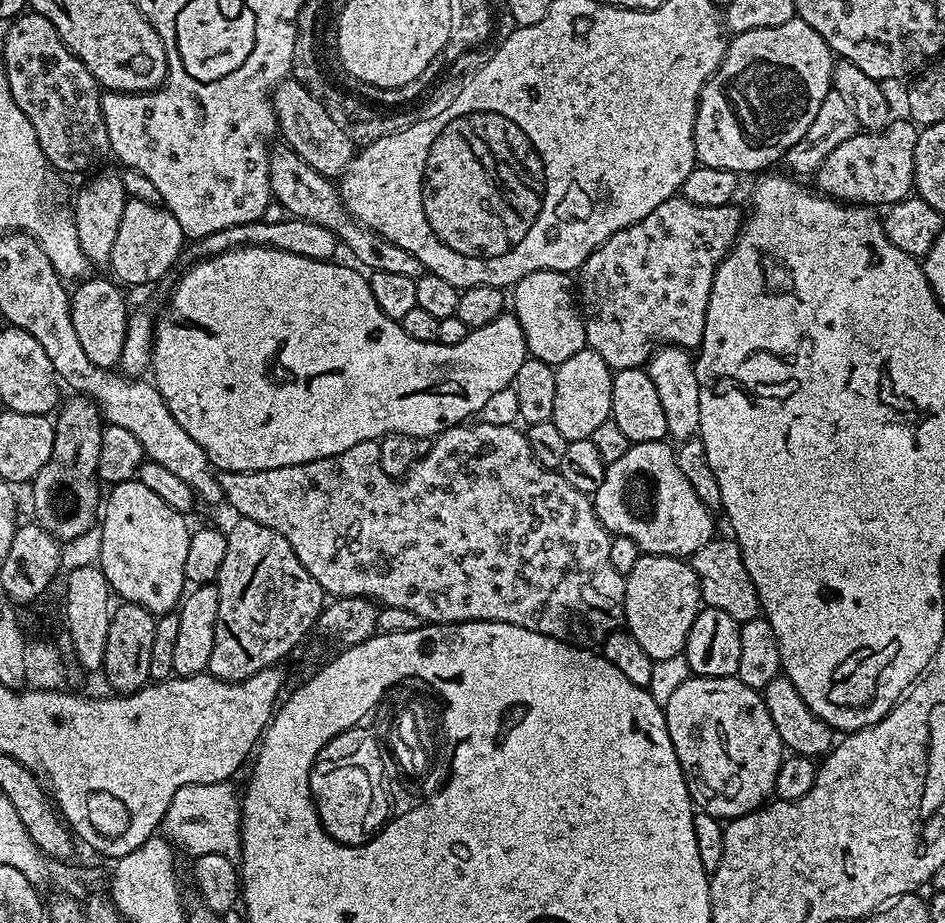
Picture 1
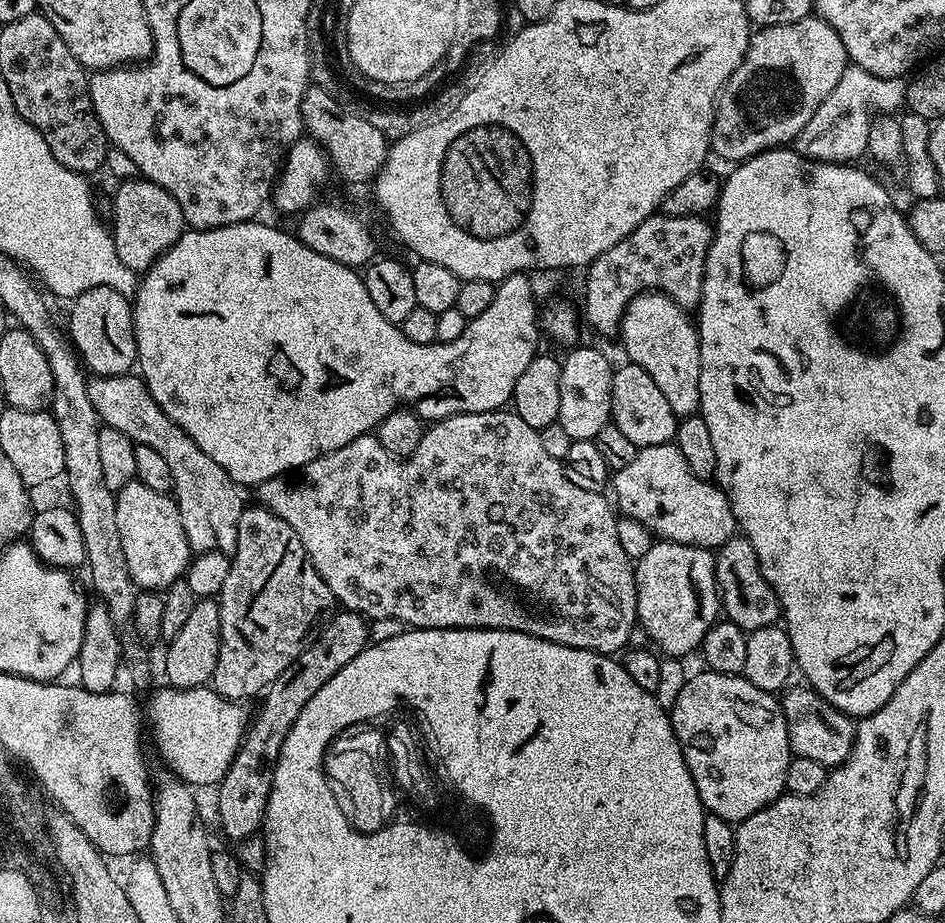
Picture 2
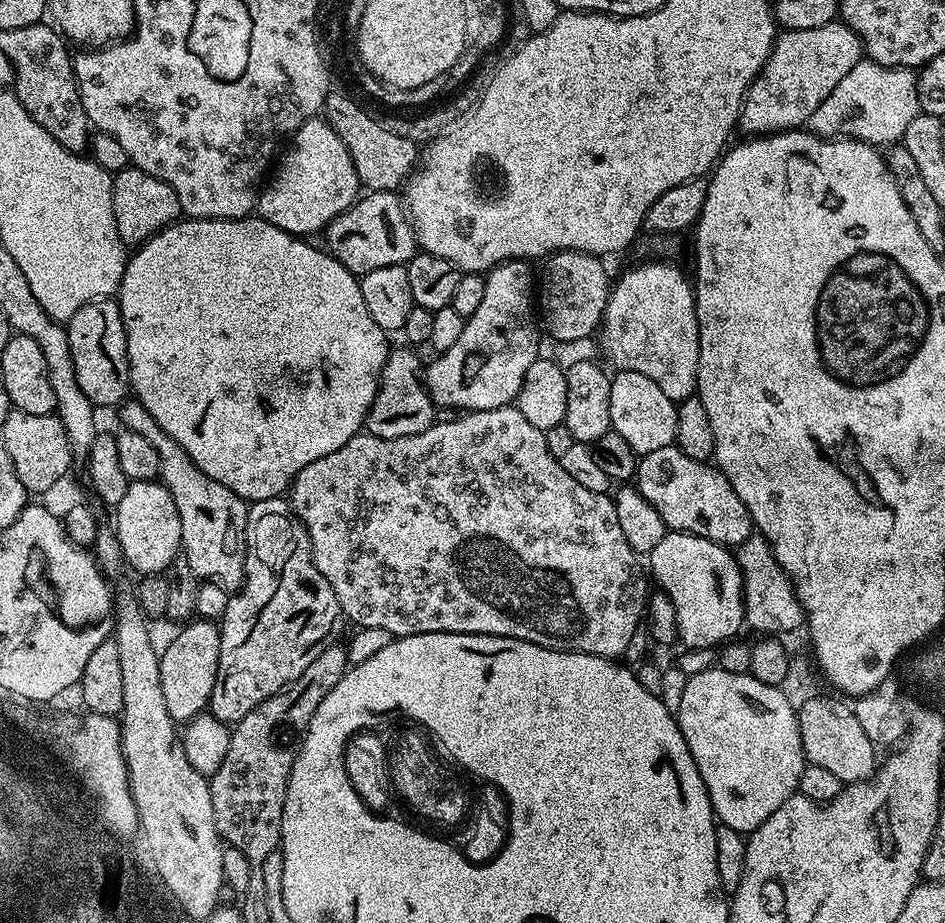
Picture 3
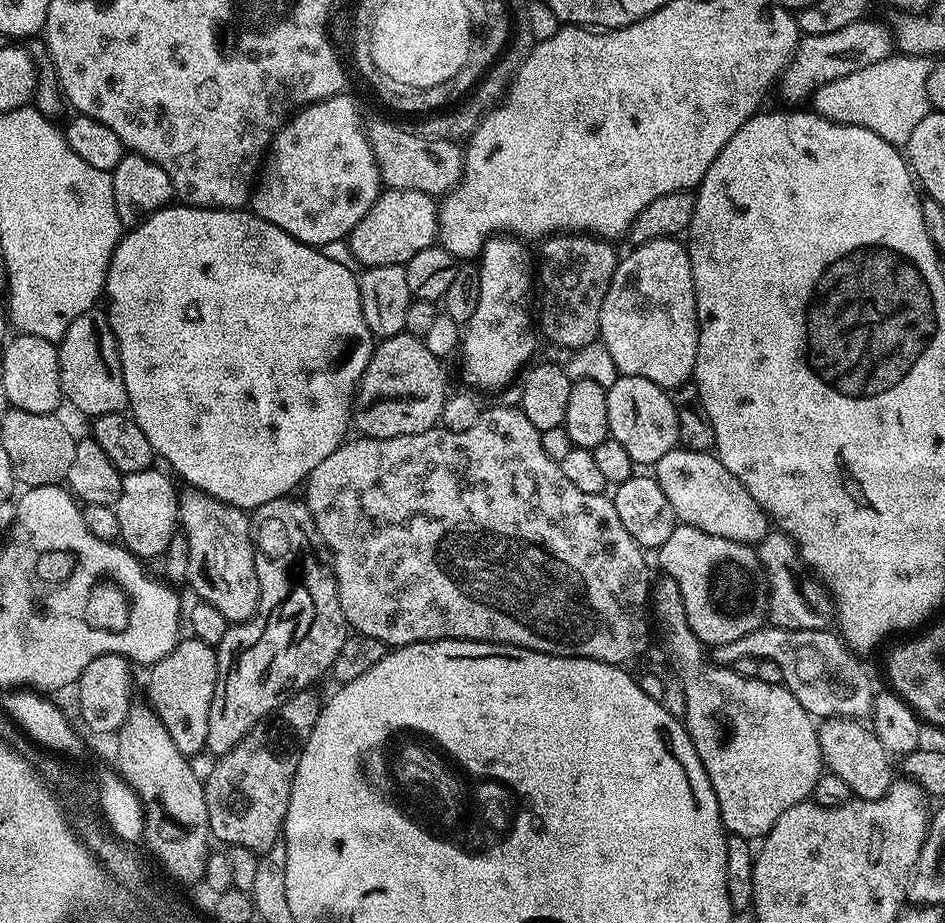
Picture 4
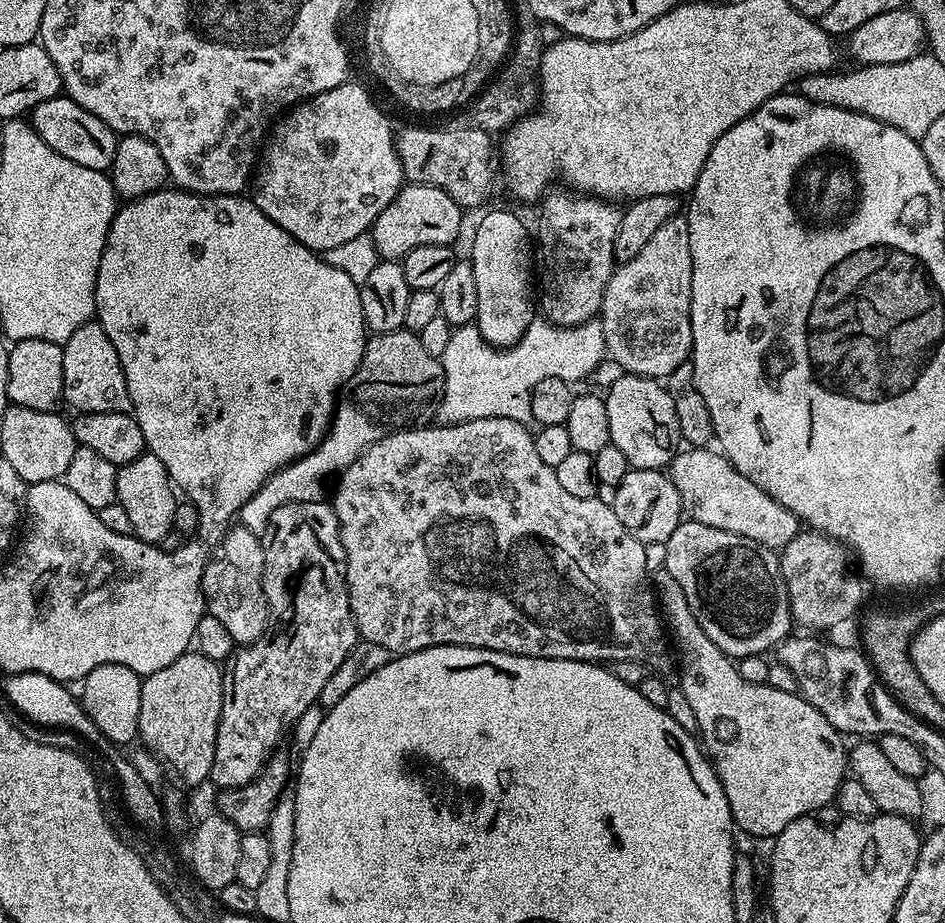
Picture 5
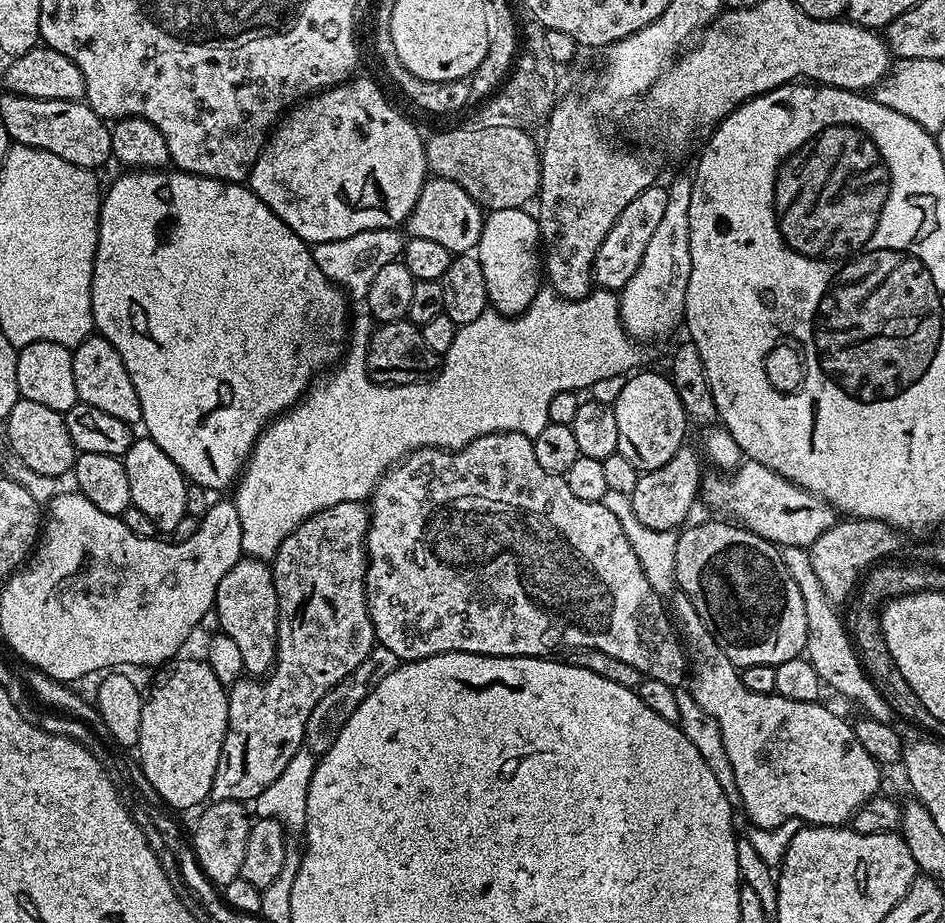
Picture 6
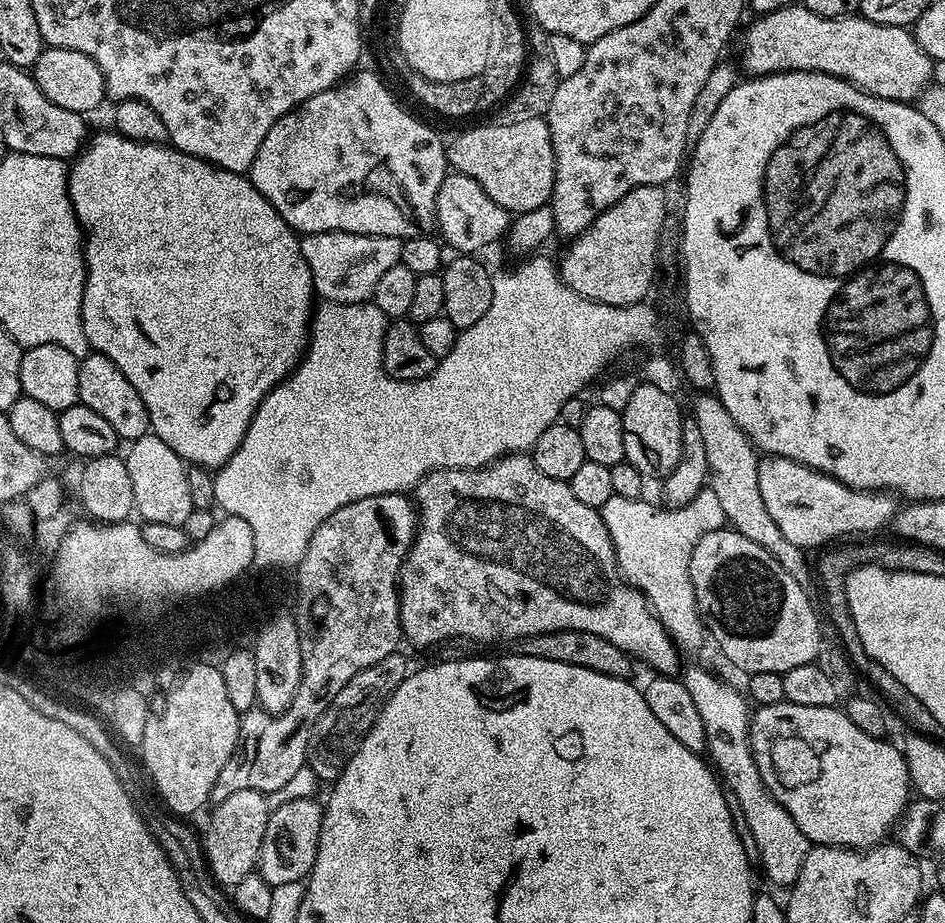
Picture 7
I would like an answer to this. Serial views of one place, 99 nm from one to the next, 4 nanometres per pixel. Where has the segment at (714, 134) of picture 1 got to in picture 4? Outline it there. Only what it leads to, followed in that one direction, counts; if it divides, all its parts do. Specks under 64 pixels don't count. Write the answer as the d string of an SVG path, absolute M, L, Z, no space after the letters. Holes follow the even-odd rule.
M872 19L850 22L850 26L834 30L834 34L804 36L800 47L796 49L796 55L778 81L778 92L788 100L807 101L819 84L825 84L834 78L846 78L846 74L854 74L854 70L862 70L862 66L870 66L893 55L894 33L891 27Z

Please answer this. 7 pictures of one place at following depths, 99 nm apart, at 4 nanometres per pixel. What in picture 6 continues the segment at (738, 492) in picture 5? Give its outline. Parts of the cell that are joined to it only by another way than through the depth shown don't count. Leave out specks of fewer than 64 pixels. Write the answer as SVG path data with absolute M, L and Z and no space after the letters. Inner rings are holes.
M745 459L731 475L712 475L716 476L705 475L700 485L703 503L713 513L723 514L739 522L748 531L758 534L763 540L768 540L781 549L786 547L809 549L819 536L826 534L838 523L838 513L828 501L821 500L819 496L807 492L797 484L791 484L774 470L753 460Z

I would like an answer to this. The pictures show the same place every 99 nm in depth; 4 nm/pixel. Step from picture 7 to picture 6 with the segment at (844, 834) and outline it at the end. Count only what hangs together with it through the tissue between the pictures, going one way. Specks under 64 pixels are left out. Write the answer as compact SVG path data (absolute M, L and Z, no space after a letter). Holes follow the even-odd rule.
M679 590L673 591L670 599L670 616L686 649L692 697L710 718L718 722L722 746L726 746L726 758L730 758L730 770L734 770L738 804L740 800L745 814L753 820L751 823L757 828L777 828L787 820L799 820L808 826L826 828L847 825L881 791L882 772L881 765L870 758L866 750L862 750L852 724L835 716L830 709L823 708L823 703L820 702L794 702L775 694L767 696L746 690L746 686L742 686L736 665L730 662L730 658L726 658L718 642L714 642L710 630L706 630L702 618L698 618L694 602L690 602L688 595Z

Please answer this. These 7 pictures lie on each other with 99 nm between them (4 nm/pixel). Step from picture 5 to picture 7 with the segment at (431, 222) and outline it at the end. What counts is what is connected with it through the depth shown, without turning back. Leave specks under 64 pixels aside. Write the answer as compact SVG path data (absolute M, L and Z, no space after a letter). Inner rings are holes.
M454 171L445 176L436 199L436 228L449 249L456 248L452 250L460 254L480 254L487 244L507 233L509 223L510 213L498 206L498 202L494 202L478 182L474 182L474 178Z

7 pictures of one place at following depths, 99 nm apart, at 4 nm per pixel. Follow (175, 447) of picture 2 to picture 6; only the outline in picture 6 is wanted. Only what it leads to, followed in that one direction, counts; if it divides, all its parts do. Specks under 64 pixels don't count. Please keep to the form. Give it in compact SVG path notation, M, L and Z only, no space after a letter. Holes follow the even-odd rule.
M242 558L230 570L226 570L226 578L218 582L214 617L220 623L219 631L225 636L234 638L234 643L242 653L244 672L252 678L263 678L272 670L276 662L276 627L278 626L278 598L276 588L272 585L272 569L263 560Z

